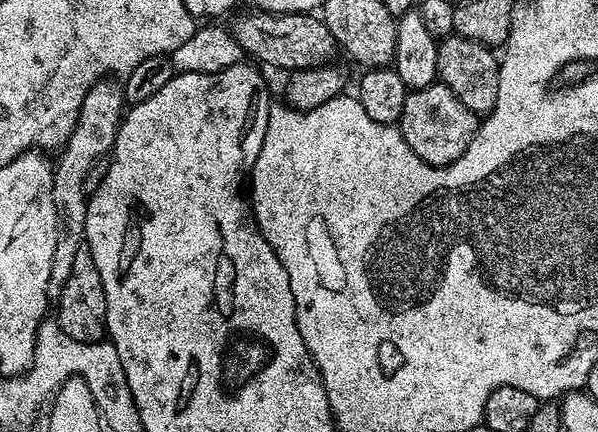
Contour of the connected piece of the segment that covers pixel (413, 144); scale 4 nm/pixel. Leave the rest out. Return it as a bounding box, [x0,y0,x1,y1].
[397,83,479,167]

